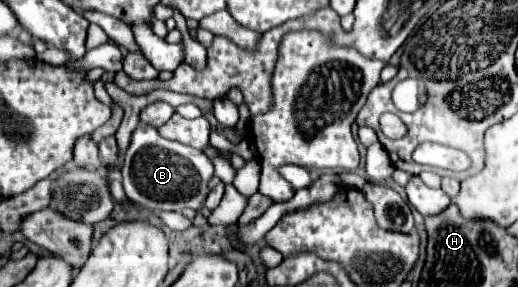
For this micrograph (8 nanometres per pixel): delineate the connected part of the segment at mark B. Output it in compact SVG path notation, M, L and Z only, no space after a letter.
M140 123L132 133L132 141L124 153L120 171L124 177L126 197L132 203L150 211L182 211L184 207L200 211L208 195L208 181L214 167L206 153L190 145L164 139L156 127Z

